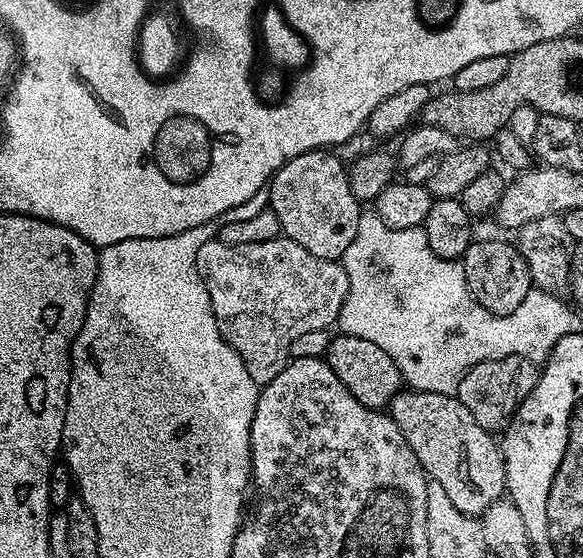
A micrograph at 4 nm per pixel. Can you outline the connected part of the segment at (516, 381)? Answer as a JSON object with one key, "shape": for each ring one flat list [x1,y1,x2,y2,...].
{"shape":[[507,356,499,360,483,360,475,364,463,376,457,389,456,398,475,416,475,424,490,432,504,431,505,427,513,421,515,412,527,400,531,388,535,388,539,377,538,363,530,358]]}

